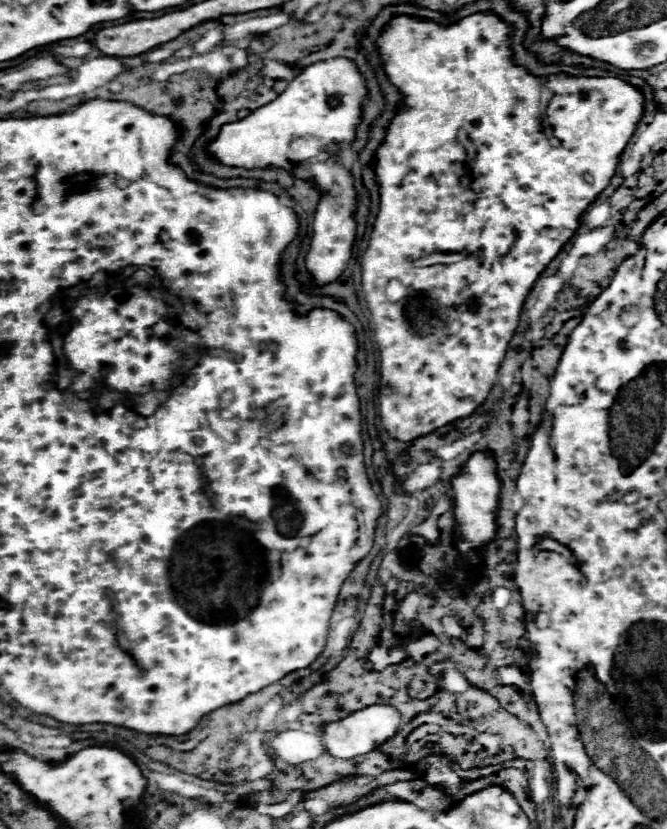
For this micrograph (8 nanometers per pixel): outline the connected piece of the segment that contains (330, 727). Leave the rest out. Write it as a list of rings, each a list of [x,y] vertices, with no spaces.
[[[373,704],[367,706],[363,710],[357,710],[353,714],[349,714],[343,720],[331,722],[323,728],[321,738],[323,738],[323,746],[331,756],[337,758],[355,758],[361,754],[367,754],[371,750],[375,750],[377,746],[381,746],[383,742],[387,742],[399,726],[399,712],[393,706],[381,706],[381,704]]]

